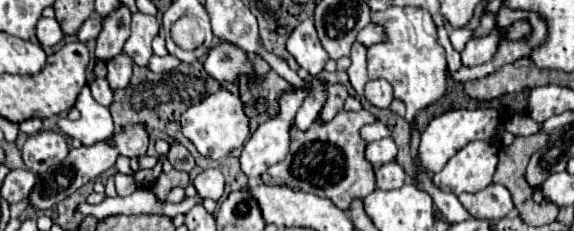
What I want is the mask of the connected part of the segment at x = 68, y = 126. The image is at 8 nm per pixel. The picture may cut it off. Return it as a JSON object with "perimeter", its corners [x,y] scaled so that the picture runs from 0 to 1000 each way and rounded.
{"perimeter":[[[152,368],[141,385],[141,403],[134,420],[134,472],[141,481],[141,506],[134,524],[124,524],[117,506],[103,515],[103,558],[113,584],[138,602],[145,628],[162,628],[200,576],[190,472],[172,455],[159,420],[159,394]]]}

